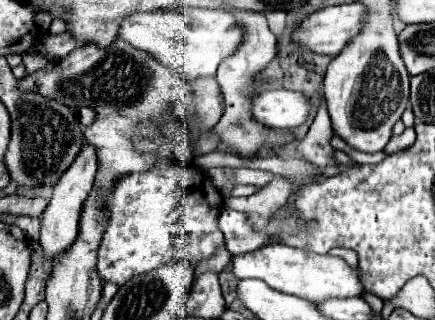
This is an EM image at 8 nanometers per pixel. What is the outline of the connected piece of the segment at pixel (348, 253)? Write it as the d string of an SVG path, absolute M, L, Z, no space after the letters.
M332 249L330 255L342 257L342 259L344 259L348 265L352 265L352 267L358 265L358 255L356 255L356 251L352 251L352 249Z

